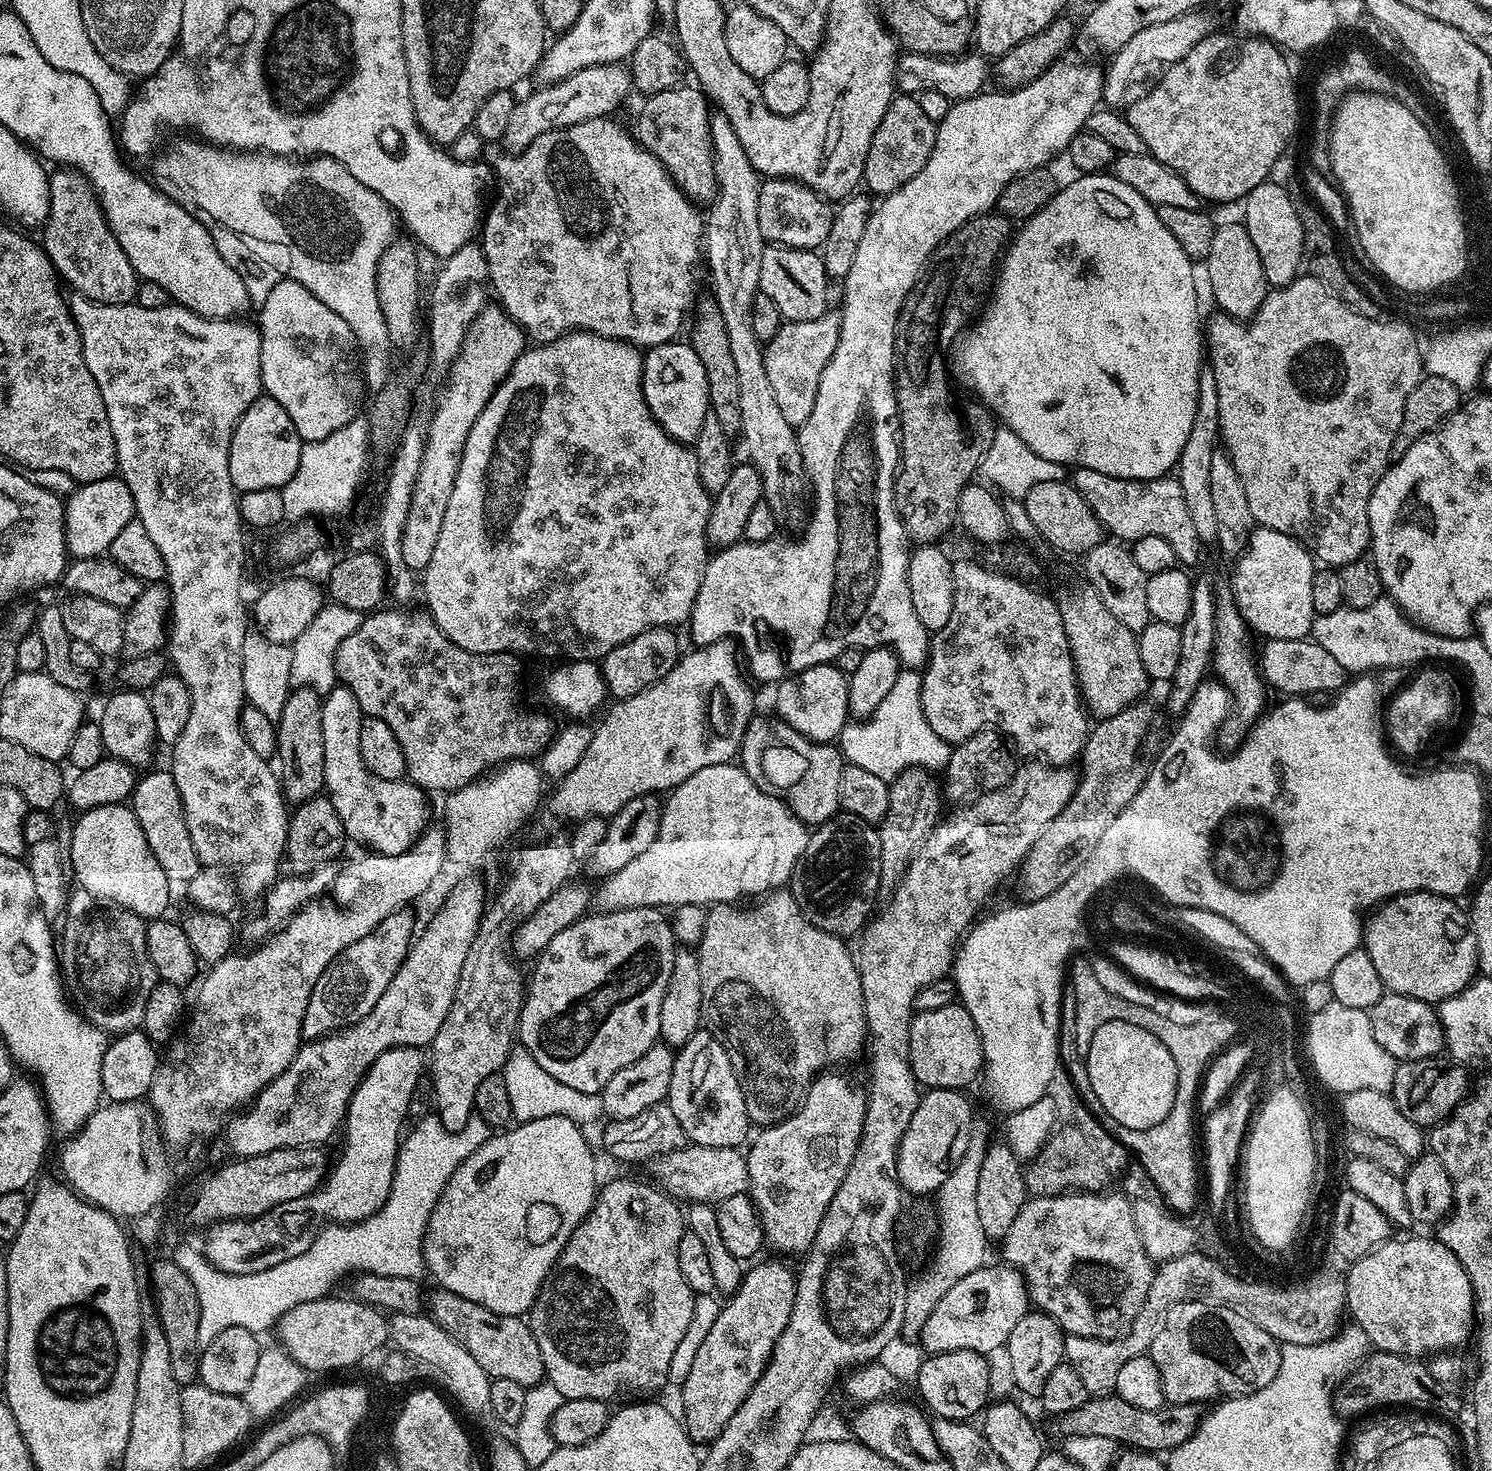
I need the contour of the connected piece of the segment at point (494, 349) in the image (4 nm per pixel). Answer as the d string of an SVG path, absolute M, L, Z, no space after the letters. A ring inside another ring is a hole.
M486 306L469 326L458 358L443 381L444 389L436 400L436 409L430 412L428 441L422 454L422 466L418 466L418 478L410 498L410 512L402 530L402 558L413 573L423 573L434 554L434 545L442 530L442 518L446 514L446 502L450 502L450 490L454 490L454 478L470 426L492 397L497 385L512 373L514 362L525 350L524 331L499 306Z

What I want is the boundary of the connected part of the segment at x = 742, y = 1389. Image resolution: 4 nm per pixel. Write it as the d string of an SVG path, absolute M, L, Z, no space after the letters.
M780 1258L772 1259L776 1260L761 1259L756 1262L761 1262L761 1264L753 1263L751 1265L753 1268L749 1267L745 1271L738 1290L731 1293L721 1303L718 1318L714 1318L714 1326L710 1326L705 1340L702 1341L702 1346L698 1348L698 1355L694 1358L693 1365L690 1366L690 1374L687 1375L679 1389L679 1392L681 1391L680 1400L684 1403L682 1423L689 1438L697 1445L707 1445L716 1440L718 1434L722 1434L726 1422L730 1422L730 1418L734 1418L734 1410L738 1410L738 1406L742 1406L742 1402L746 1402L750 1390L756 1385L756 1380L768 1365L768 1360L772 1357L772 1351L782 1330L786 1330L786 1322L790 1322L790 1314L794 1310L798 1276L794 1268L783 1264L783 1262L788 1262Z

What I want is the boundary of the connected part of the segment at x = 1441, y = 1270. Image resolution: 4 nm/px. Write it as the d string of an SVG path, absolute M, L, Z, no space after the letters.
M1416 1236L1413 1240L1396 1239L1385 1240L1373 1252L1347 1265L1344 1285L1346 1308L1351 1319L1364 1331L1373 1349L1392 1352L1395 1356L1408 1353L1420 1358L1437 1350L1463 1349L1463 1344L1467 1340L1469 1343L1474 1336L1474 1305L1472 1286L1462 1262L1454 1258L1454 1254L1439 1238L1427 1240L1424 1236Z

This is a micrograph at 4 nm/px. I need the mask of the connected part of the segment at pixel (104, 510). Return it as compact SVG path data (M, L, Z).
M113 474L89 484L80 484L64 500L64 533L69 557L77 560L103 557L122 526L126 526L126 522L134 519L135 515L134 498L119 475Z

